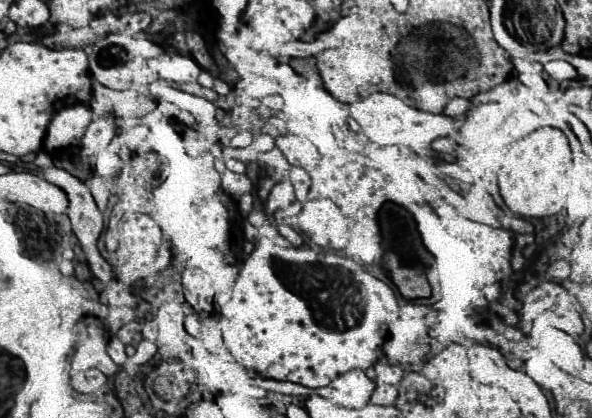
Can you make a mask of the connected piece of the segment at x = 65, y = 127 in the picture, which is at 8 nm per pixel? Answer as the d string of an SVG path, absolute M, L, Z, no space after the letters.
M76 103L58 111L48 123L44 149L52 151L58 147L66 147L72 141L80 139L86 127L90 125L90 121L92 121L92 111L86 103Z

